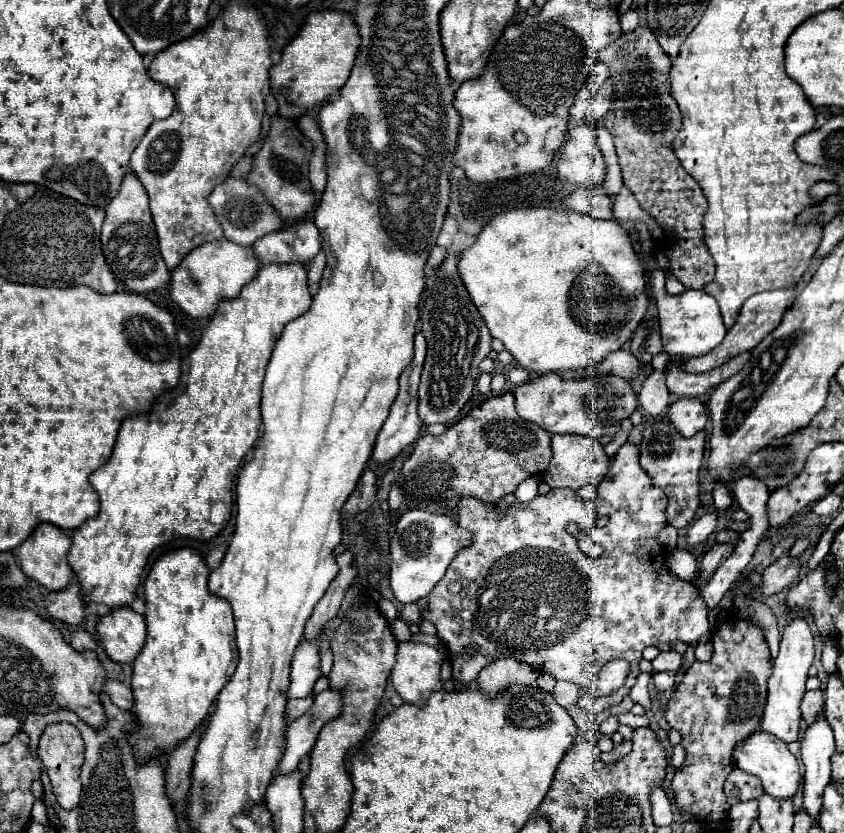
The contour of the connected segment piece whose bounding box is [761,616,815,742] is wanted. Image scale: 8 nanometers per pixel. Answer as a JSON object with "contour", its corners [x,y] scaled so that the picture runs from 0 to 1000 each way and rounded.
{"contour":[[[947,739],[935,744],[925,761],[923,788],[916,795],[916,809],[911,814],[911,836],[902,864],[902,876],[918,881],[928,891],[942,891],[947,886],[947,867],[949,867],[947,843],[954,831],[954,816],[959,812],[956,804],[963,795],[963,785],[966,785],[966,771],[956,744]]]}

